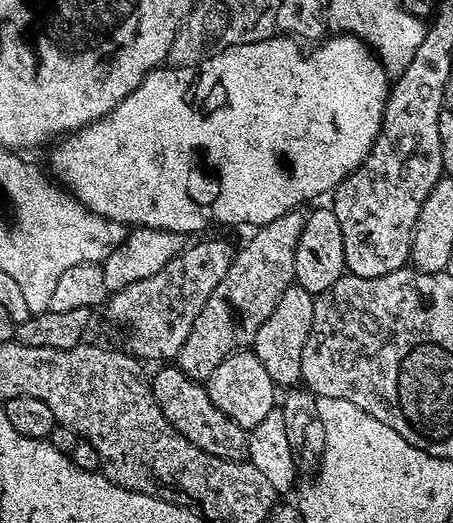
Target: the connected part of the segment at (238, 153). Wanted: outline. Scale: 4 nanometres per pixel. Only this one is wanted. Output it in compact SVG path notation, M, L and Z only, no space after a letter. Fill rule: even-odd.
M339 32L334 36L336 38L328 37L320 41L316 45L320 46L312 54L306 54L299 47L302 45L290 36L272 36L253 44L231 46L228 50L200 62L197 67L199 75L195 82L187 79L189 70L185 66L151 70L145 80L141 80L141 84L137 84L137 88L133 88L133 92L129 92L129 96L125 96L125 100L121 100L117 108L113 108L113 112L88 126L82 126L80 130L66 135L50 147L50 173L74 194L79 202L83 201L83 194L135 194L135 206L94 206L91 210L103 218L121 222L128 228L144 226L154 230L167 230L180 236L195 234L198 230L205 229L210 222L216 222L219 226L231 226L234 222L240 222L243 226L258 228L277 220L277 216L285 216L290 210L302 207L302 202L307 202L310 198L319 198L322 194L330 195L335 187L340 186L369 156L379 129L383 126L383 105L387 103L389 93L389 75L380 62L379 55L353 34Z

